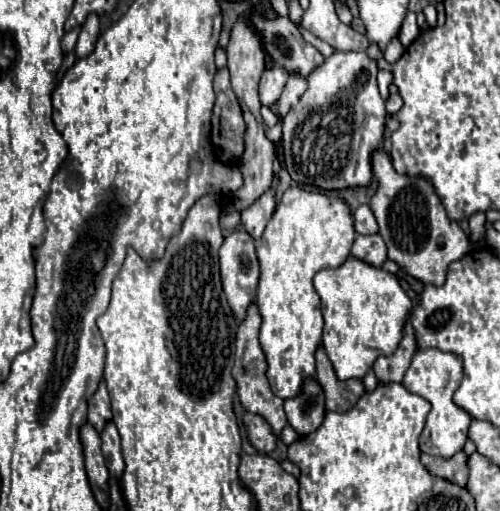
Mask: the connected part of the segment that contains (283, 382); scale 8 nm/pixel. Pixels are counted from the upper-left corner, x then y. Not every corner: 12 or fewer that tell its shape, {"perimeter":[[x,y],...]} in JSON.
{"perimeter":[[291,186],[257,244],[271,390],[315,376],[313,276],[349,258],[341,198]]}

